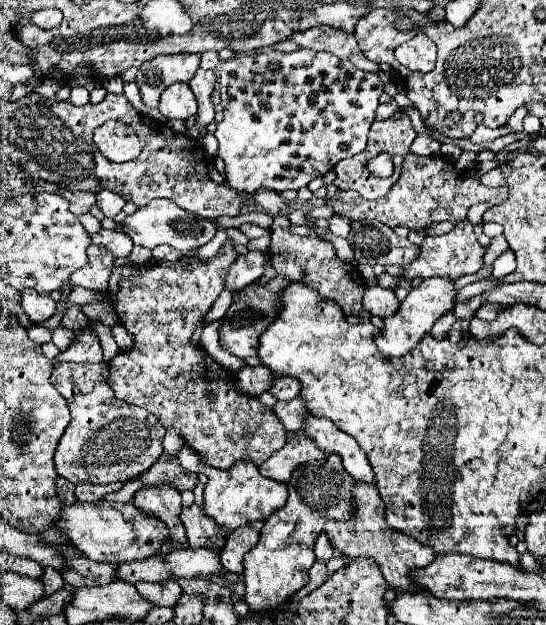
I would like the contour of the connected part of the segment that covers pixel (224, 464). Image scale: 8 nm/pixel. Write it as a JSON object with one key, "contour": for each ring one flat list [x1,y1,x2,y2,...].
{"contour":[[226,239,218,255,210,259,182,257,172,263,160,261,152,269,146,269,140,277,126,277,120,283,118,295,112,299,118,317,122,319,130,335,134,335,136,343,130,353,122,353,110,363,108,381,114,389,114,395,126,403,148,409,160,419,166,429,178,429,186,445,192,447,206,465,218,469,228,469,240,459,254,461,256,465,260,465,266,457,270,457,286,443,286,429,278,423,272,409,262,405,256,397,238,393,234,387,232,373,228,369,222,369,200,347,194,347,190,343,196,323,210,311,218,295,222,293,226,273,236,257,238,253,234,249,234,243]]}

